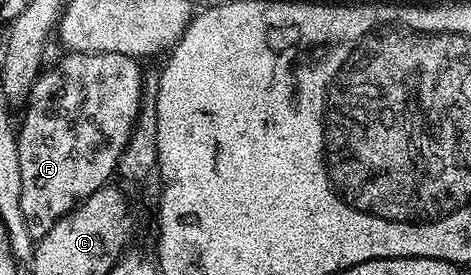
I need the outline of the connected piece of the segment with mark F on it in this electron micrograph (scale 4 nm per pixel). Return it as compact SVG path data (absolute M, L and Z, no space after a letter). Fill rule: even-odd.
M68 51L67 56L63 56L51 69L40 71L39 77L35 80L35 85L31 91L31 95L25 105L27 113L23 116L23 129L18 129L19 138L19 161L21 162L21 210L25 214L25 226L29 226L29 234L32 240L38 241L45 234L49 234L49 230L53 230L53 226L65 214L69 214L77 204L80 204L85 198L89 198L89 194L93 194L97 190L108 187L110 176L116 175L119 159L125 150L125 146L131 137L133 126L139 117L139 105L143 98L143 78L145 68L142 68L140 61L133 56L125 54L117 54L116 52L72 52Z

